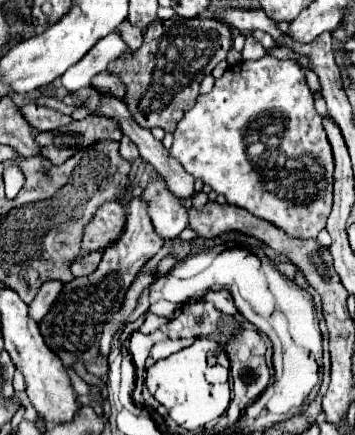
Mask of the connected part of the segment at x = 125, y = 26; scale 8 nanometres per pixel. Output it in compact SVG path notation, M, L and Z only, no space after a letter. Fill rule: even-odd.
M124 20L118 30L122 30L122 36L126 38L126 42L130 42L130 46L140 46L142 44L142 30L138 30L136 26L130 26L128 20Z

